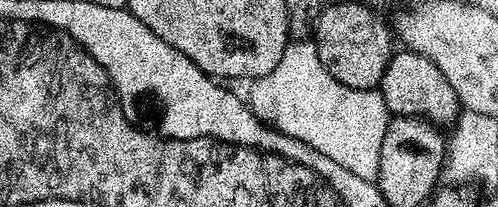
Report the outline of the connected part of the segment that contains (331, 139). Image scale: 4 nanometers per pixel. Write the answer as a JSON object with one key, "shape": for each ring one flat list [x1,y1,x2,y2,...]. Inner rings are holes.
{"shape":[[310,40,287,43,276,70,257,77,249,88,250,110,261,123,332,158,356,178,377,181,380,146,388,123,381,91,356,90,333,80]]}

